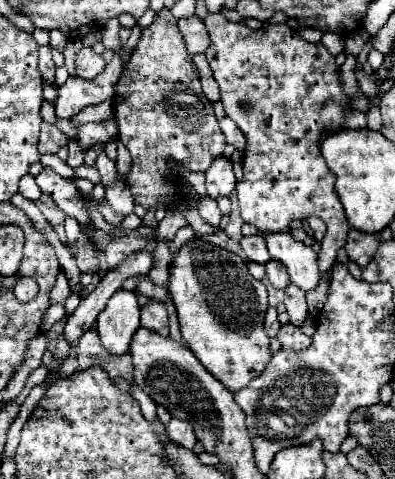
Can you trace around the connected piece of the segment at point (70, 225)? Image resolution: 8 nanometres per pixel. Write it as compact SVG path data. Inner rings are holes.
M66 218L66 236L68 236L68 248L74 248L74 242L76 242L76 236L80 234L80 226L76 220L72 218Z

